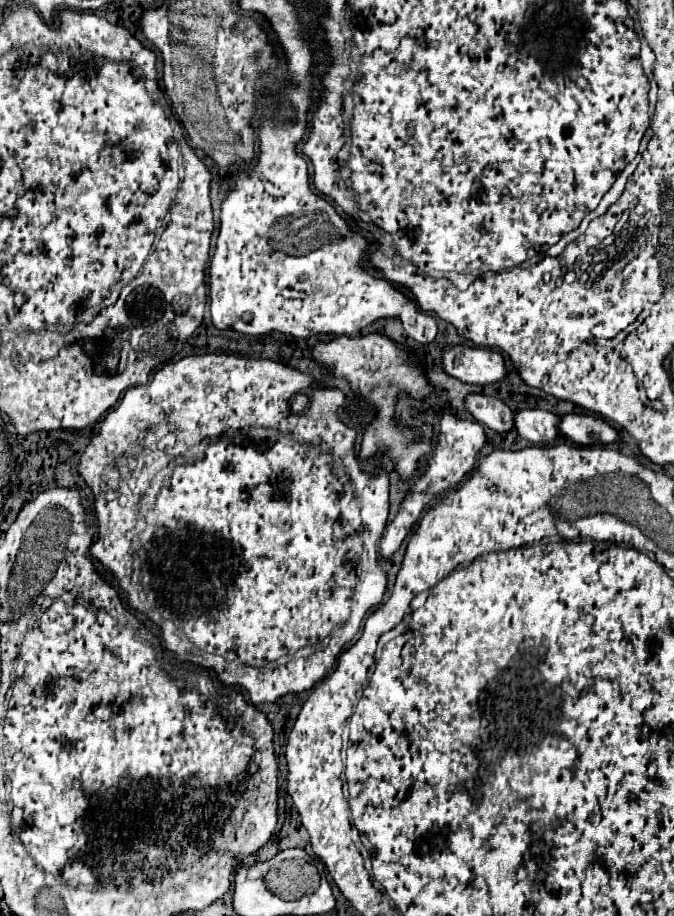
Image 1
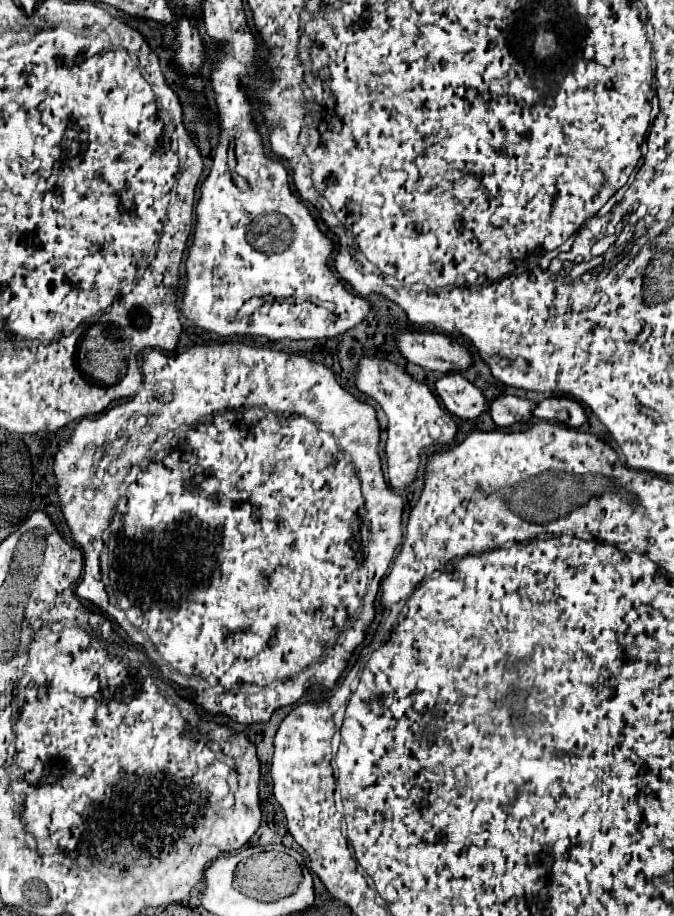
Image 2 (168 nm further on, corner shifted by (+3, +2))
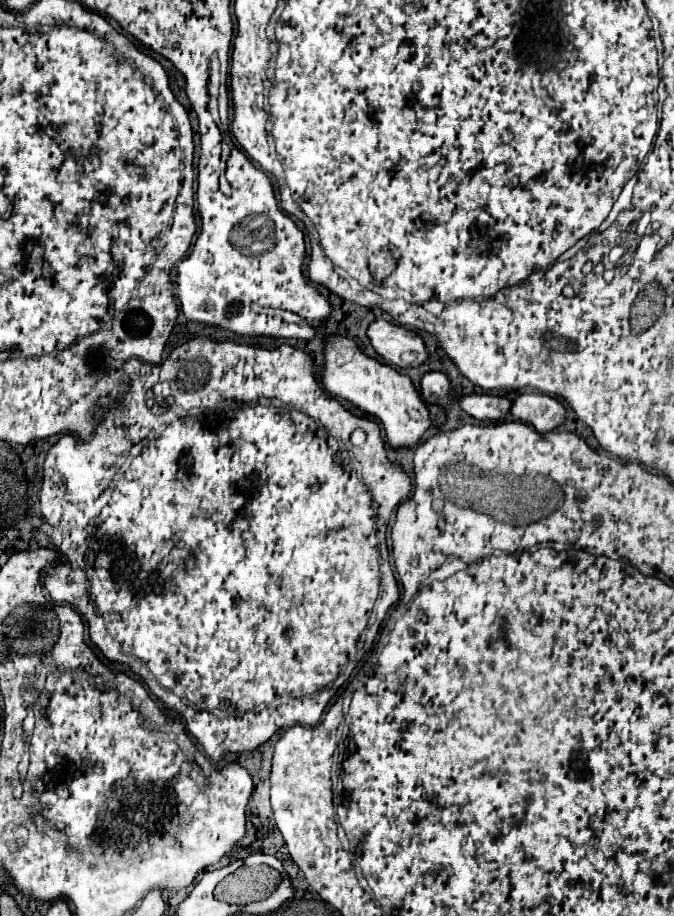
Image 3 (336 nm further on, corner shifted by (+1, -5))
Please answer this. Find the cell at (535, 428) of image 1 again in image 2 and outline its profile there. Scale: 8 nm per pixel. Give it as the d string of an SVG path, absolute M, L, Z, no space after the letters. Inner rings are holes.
M499 395L491 401L489 413L497 427L509 427L517 421L529 421L531 407L535 407L535 403L529 399L521 399L515 395Z

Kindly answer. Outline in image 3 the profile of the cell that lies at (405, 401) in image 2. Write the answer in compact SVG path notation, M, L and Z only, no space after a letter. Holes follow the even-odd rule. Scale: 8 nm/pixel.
M337 336L325 340L325 370L321 372L321 378L325 388L333 396L347 400L359 410L367 410L385 424L387 442L391 450L415 448L425 430L431 428L431 416L427 404L423 402L423 396L419 388L411 382L411 378L363 354L357 348L357 344L349 338Z

